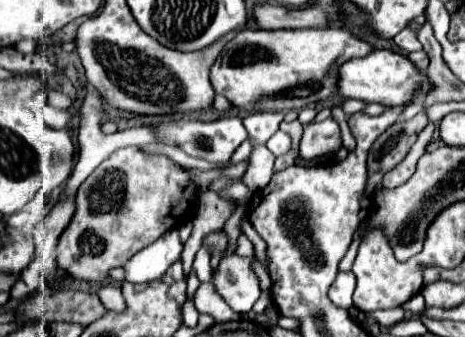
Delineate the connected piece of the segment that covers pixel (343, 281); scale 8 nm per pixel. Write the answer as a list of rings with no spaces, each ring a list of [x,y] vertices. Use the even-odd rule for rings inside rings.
[[[339,272],[337,280],[331,286],[329,298],[341,306],[341,308],[351,308],[353,306],[353,290],[355,290],[355,274],[353,272]]]

